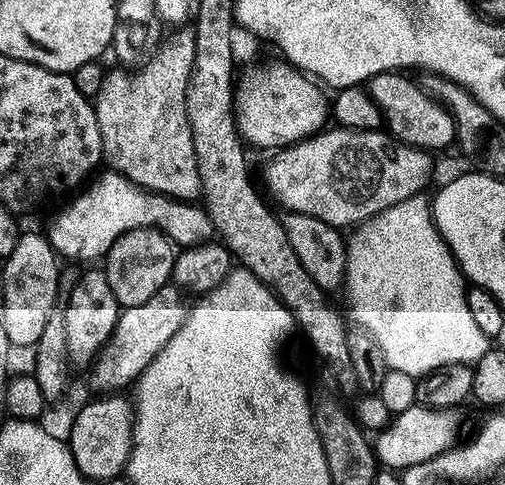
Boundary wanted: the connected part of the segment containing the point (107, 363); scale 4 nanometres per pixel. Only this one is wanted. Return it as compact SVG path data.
M166 285L152 293L151 297L148 297L147 301L141 305L124 308L118 314L117 324L108 343L103 348L103 354L92 364L92 390L97 393L121 393L126 390L124 387L132 388L142 373L149 368L155 356L167 345L167 341L171 341L171 337L175 337L175 333L179 333L179 329L183 329L191 310L190 304L188 302L185 304L185 299L187 300L186 292L182 291L180 287Z

